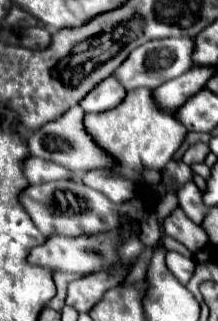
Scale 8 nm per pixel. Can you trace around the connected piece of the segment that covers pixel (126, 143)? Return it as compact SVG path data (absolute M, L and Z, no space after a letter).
M136 88L130 90L128 96L120 102L120 106L108 110L108 112L90 112L84 118L84 124L92 136L96 136L96 142L102 148L108 148L112 156L120 156L120 164L124 168L112 168L114 172L120 172L122 176L128 176L130 180L142 182L140 176L136 176L136 168L156 168L162 170L174 156L174 152L184 142L188 130L180 120L176 120L176 110L168 112L154 100L154 92L150 88Z

